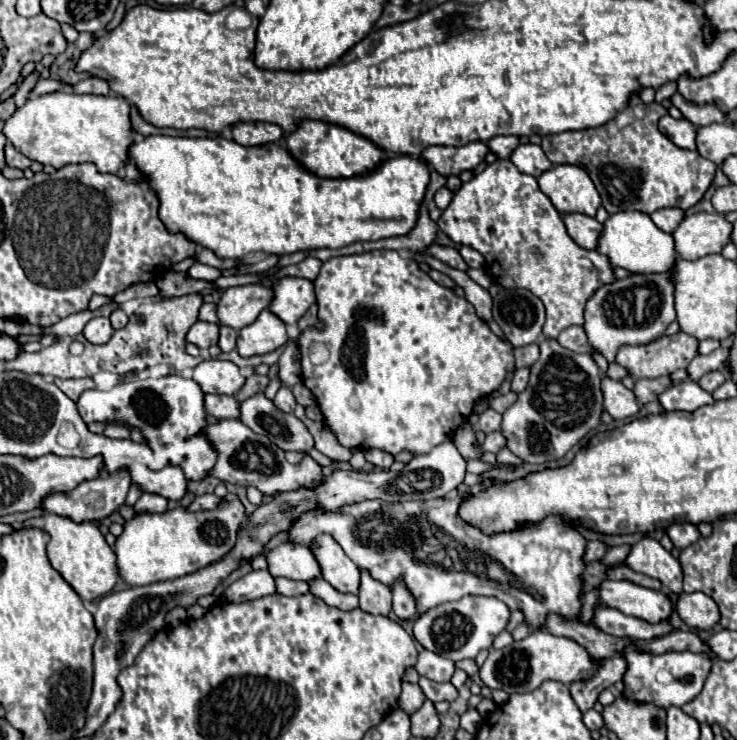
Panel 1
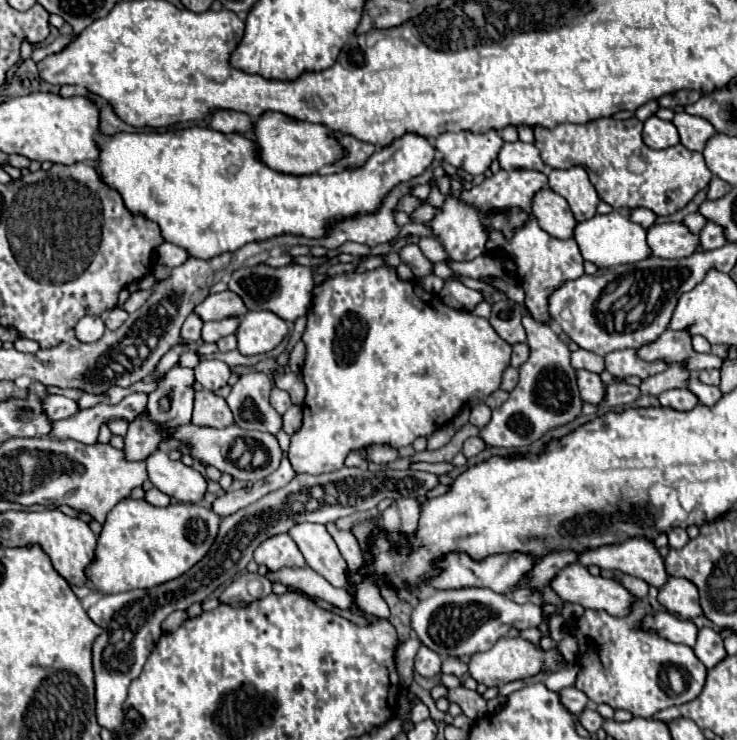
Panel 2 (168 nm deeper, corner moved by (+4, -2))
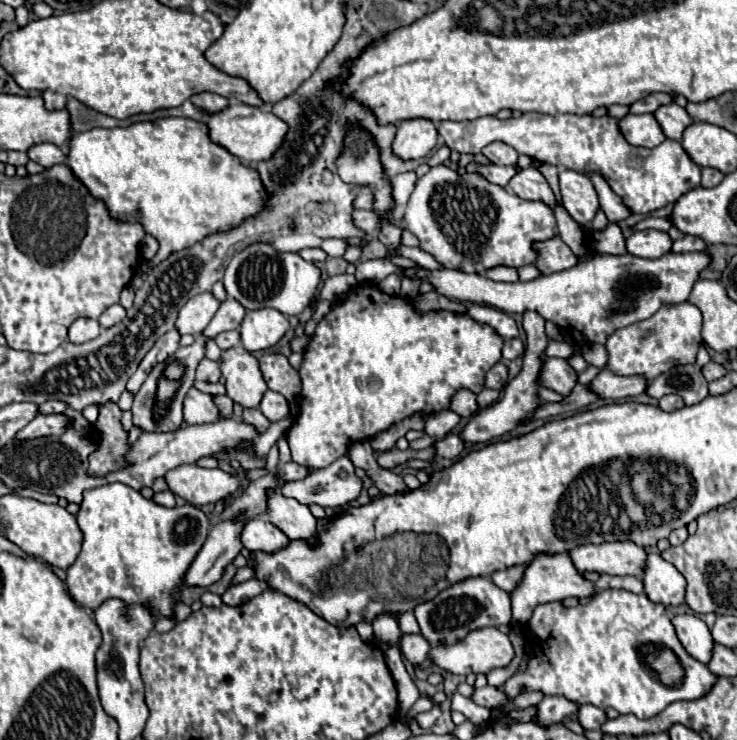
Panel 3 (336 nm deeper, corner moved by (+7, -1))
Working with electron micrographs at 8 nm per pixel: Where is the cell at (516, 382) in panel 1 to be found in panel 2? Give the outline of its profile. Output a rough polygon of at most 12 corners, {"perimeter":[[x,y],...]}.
{"perimeter":[[513,366],[503,372],[501,388],[511,392],[519,382],[519,370]]}

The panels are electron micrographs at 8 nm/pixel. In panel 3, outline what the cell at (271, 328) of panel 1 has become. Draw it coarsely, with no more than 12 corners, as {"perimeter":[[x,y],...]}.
{"perimeter":[[276,309],[248,311],[242,345],[262,351],[276,345],[288,319]]}

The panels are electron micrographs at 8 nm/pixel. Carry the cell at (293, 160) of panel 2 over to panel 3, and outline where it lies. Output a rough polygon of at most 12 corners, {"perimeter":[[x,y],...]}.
{"perimeter":[[230,99],[204,113],[212,141],[244,161],[270,159],[288,125]]}

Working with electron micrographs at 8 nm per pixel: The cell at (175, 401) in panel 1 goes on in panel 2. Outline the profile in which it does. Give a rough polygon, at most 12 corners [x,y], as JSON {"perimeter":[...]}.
{"perimeter":[[47,396],[45,406],[51,420],[71,418],[81,410],[67,396]]}

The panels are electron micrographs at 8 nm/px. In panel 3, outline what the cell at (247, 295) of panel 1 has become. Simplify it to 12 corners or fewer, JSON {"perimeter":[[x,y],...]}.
{"perimeter":[[212,293],[188,299],[176,319],[180,335],[206,329],[220,303]]}

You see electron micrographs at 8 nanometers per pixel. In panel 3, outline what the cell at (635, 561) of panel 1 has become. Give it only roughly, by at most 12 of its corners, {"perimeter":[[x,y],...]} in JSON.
{"perimeter":[[632,541],[568,551],[580,573],[640,577],[646,551]]}

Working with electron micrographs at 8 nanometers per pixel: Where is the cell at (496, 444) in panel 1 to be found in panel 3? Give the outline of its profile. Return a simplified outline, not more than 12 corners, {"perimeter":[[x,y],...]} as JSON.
{"perimeter":[[448,433],[434,443],[436,455],[456,459],[464,449],[458,435]]}

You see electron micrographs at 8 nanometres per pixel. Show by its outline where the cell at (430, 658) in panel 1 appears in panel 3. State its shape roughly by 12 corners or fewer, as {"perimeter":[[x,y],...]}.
{"perimeter":[[420,633],[402,635],[400,651],[412,665],[428,657],[430,643]]}

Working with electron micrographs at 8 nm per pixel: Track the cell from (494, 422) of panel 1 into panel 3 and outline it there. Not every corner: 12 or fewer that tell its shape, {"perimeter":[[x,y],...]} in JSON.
{"perimeter":[[460,389],[450,411],[472,417],[478,411],[476,395]]}

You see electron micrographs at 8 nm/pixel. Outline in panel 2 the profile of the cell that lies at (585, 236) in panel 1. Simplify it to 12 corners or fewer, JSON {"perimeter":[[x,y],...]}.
{"perimeter":[[549,188],[533,198],[539,226],[561,240],[573,238],[577,220],[565,198]]}

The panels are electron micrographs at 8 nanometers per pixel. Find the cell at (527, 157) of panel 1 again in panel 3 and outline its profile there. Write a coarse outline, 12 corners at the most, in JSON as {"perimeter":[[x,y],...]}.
{"perimeter":[[502,141],[482,149],[496,165],[516,165],[516,149]]}

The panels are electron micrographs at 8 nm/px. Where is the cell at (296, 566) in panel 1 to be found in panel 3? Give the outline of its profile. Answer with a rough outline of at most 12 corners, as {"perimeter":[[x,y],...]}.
{"perimeter":[[268,519],[244,525],[240,541],[248,551],[274,553],[290,539]]}

